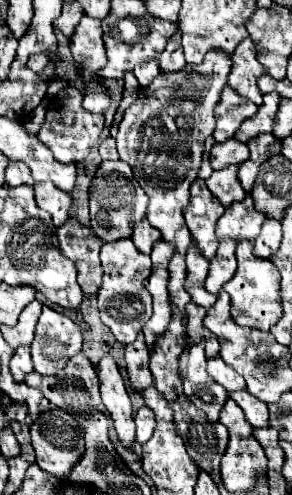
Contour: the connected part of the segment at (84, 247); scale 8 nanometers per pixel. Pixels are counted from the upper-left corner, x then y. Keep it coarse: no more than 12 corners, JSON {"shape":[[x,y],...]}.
{"shape":[[77,218],[57,230],[83,292],[101,284],[101,240]]}

